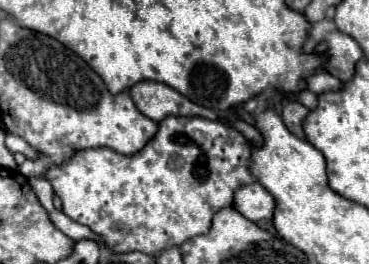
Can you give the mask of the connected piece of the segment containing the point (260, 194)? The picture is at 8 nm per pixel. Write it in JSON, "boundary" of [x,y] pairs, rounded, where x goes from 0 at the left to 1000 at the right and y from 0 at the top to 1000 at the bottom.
{"boundary":[[[675,693],[637,723],[631,784],[675,837],[734,830],[745,792],[745,754],[702,693]]]}

